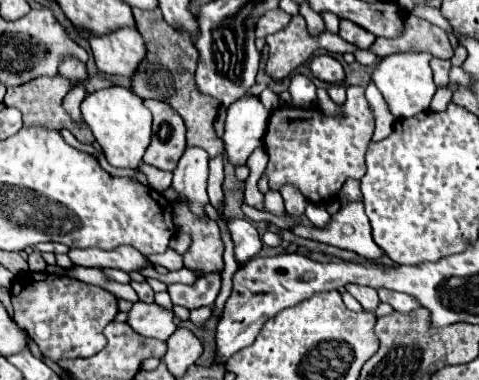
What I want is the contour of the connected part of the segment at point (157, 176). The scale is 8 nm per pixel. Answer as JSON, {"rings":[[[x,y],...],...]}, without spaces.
{"rings":[[[141,164],[139,168],[141,168],[141,172],[149,178],[149,184],[151,184],[155,190],[163,192],[165,188],[171,186],[171,178],[173,178],[171,172],[161,172],[161,170],[155,170],[155,168],[147,166],[147,164]]]}

